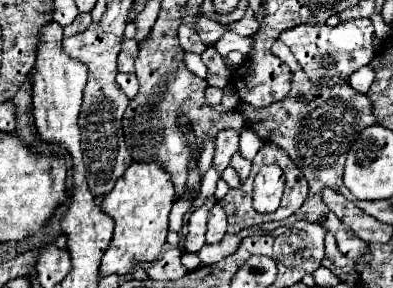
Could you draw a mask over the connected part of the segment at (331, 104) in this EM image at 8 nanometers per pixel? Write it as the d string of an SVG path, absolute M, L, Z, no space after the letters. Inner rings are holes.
M275 41L271 51L291 69L291 91L289 91L287 99L281 99L279 103L273 103L271 107L255 109L251 105L245 105L243 113L247 115L249 127L261 139L275 143L289 153L289 157L303 171L303 175L309 183L309 197L301 205L301 209L295 215L291 215L289 219L261 223L261 225L255 225L255 227L249 227L249 229L251 229L251 233L257 233L257 231L273 231L277 227L295 223L299 219L313 221L313 223L319 223L321 227L325 227L325 231L331 231L335 235L339 251L343 255L357 259L359 255L365 255L367 245L361 239L357 239L353 235L353 231L343 227L339 217L335 217L333 211L329 211L327 205L323 205L321 191L325 187L331 187L337 193L345 195L349 201L357 201L351 195L351 191L347 191L347 187L343 185L343 165L345 165L345 157L347 157L349 147L359 137L359 131L363 131L367 125L377 123L373 107L371 107L371 99L369 99L369 95L355 91L349 83L337 83L335 87L315 87L307 79L305 71L299 67L297 59L291 55L291 49L287 49L283 43Z

